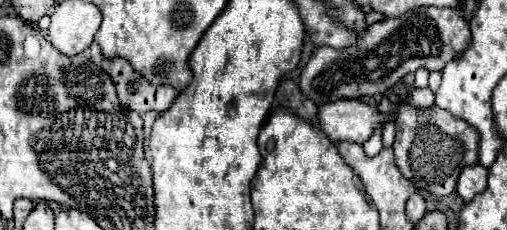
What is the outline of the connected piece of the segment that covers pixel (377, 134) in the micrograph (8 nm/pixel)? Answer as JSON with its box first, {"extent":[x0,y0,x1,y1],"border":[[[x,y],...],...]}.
{"extent":[363,128,383,156],"border":[[[375,128],[373,136],[363,144],[365,152],[369,152],[369,156],[375,156],[381,148],[383,148],[383,142],[381,142],[381,128]]]}

